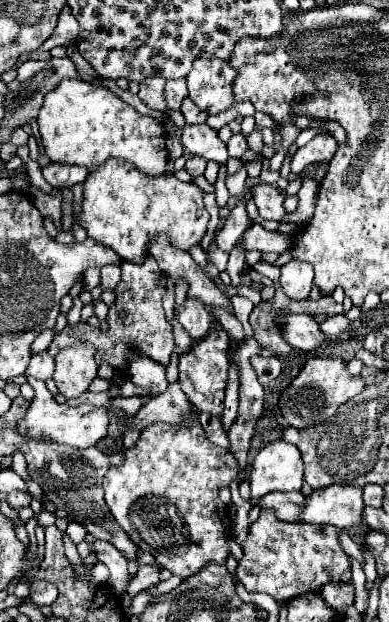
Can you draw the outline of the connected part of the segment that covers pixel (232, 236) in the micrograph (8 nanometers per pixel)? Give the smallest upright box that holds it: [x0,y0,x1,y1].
[215,191,251,251]

